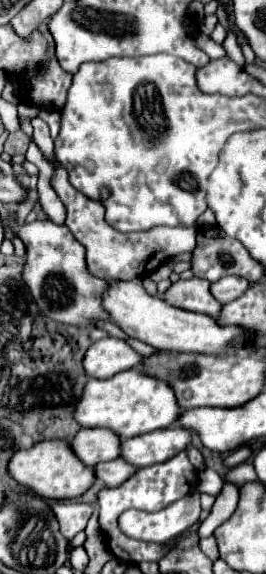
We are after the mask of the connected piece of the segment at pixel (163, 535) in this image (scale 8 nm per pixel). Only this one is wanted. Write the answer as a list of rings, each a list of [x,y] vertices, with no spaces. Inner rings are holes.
[[[188,493],[180,501],[156,513],[126,511],[120,517],[120,529],[134,539],[148,543],[166,543],[200,521],[200,493]]]

